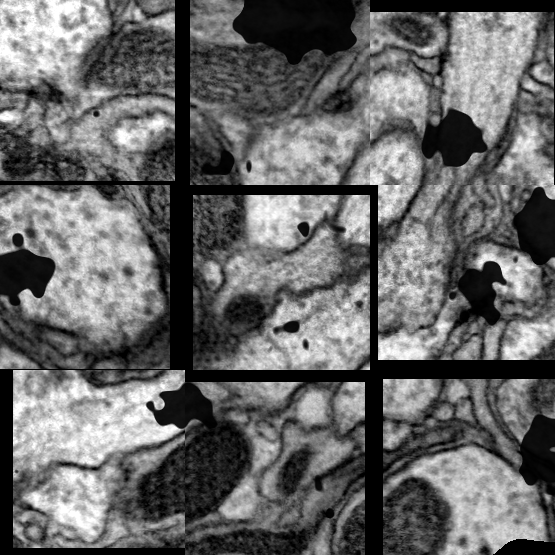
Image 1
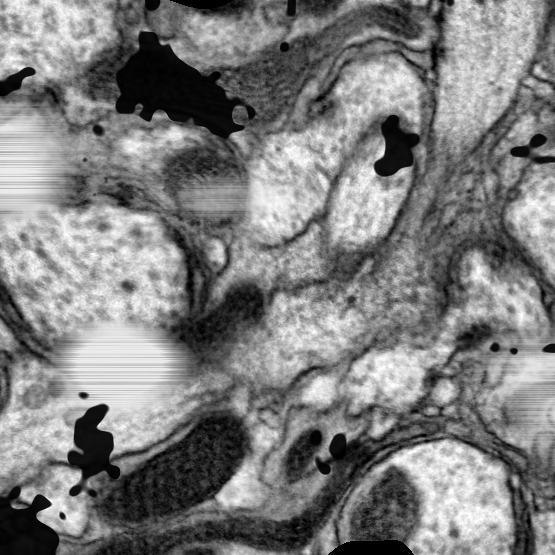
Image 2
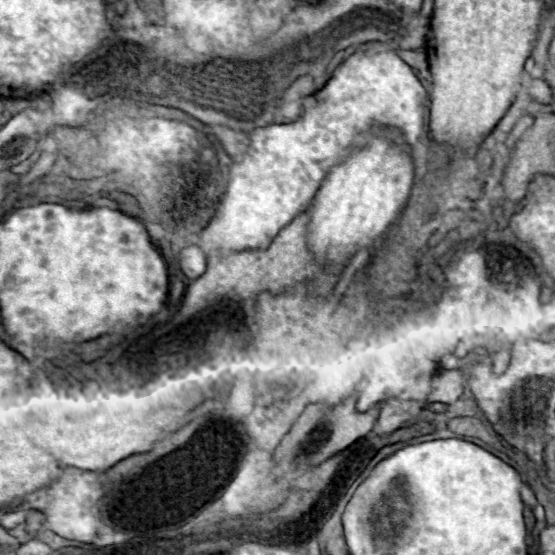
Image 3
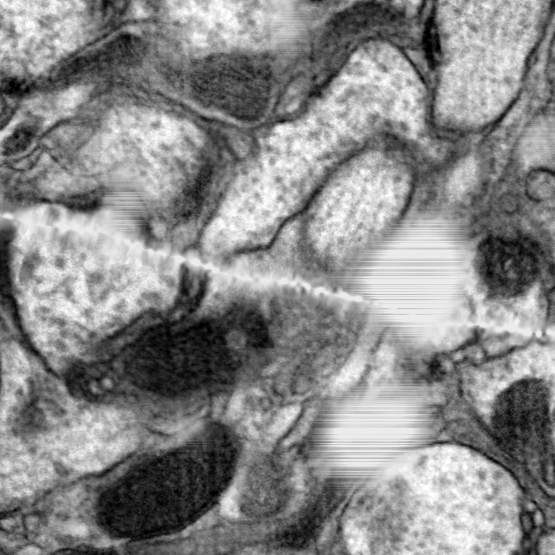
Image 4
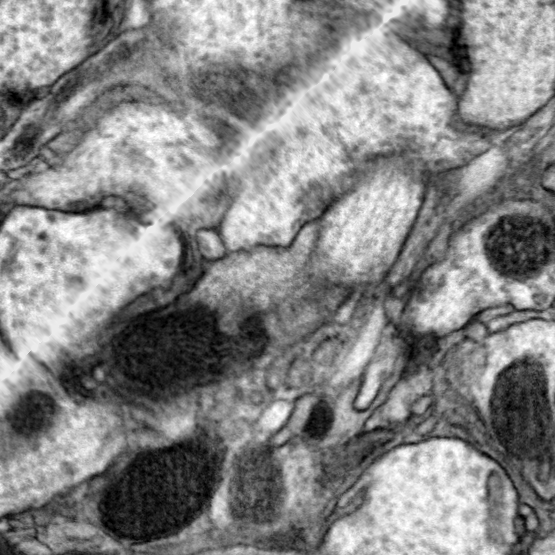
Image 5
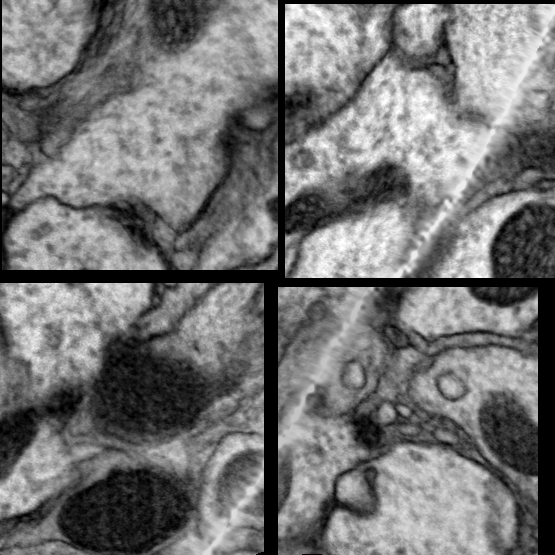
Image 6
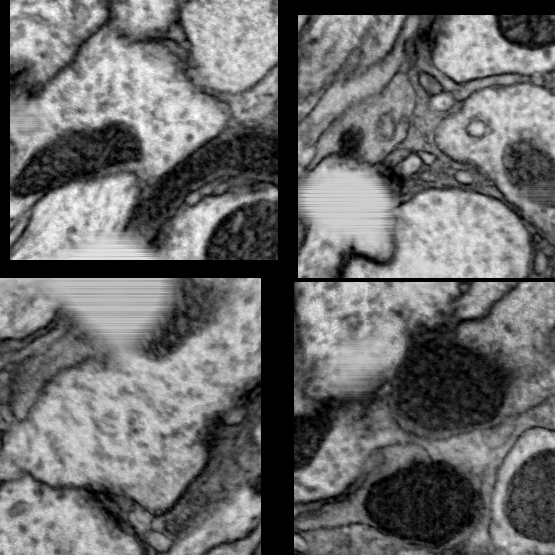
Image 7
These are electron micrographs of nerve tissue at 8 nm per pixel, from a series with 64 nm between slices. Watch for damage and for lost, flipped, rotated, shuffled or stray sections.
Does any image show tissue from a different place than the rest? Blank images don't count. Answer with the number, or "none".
none

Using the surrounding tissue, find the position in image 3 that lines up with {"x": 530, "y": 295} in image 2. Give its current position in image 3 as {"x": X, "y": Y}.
{"x": 526, "y": 294}

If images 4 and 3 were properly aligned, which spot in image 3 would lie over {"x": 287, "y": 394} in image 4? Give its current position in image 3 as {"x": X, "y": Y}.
{"x": 289, "y": 389}

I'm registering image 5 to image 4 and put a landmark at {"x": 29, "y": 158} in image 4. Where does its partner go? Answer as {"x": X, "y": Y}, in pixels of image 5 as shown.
{"x": 26, "y": 168}

